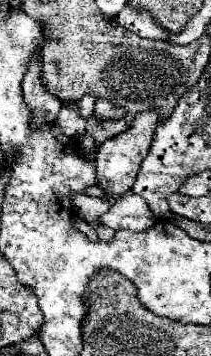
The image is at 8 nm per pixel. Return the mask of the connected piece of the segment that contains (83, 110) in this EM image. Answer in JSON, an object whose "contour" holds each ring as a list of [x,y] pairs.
{"contour":[[[87,94],[79,100],[79,106],[77,106],[77,112],[81,118],[89,118],[93,114],[93,106],[95,106],[95,96]]]}

